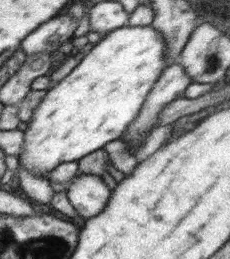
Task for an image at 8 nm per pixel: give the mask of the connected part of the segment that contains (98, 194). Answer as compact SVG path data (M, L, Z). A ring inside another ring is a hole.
M91 173L77 175L66 187L67 198L84 219L101 213L111 197L111 190L103 179Z

